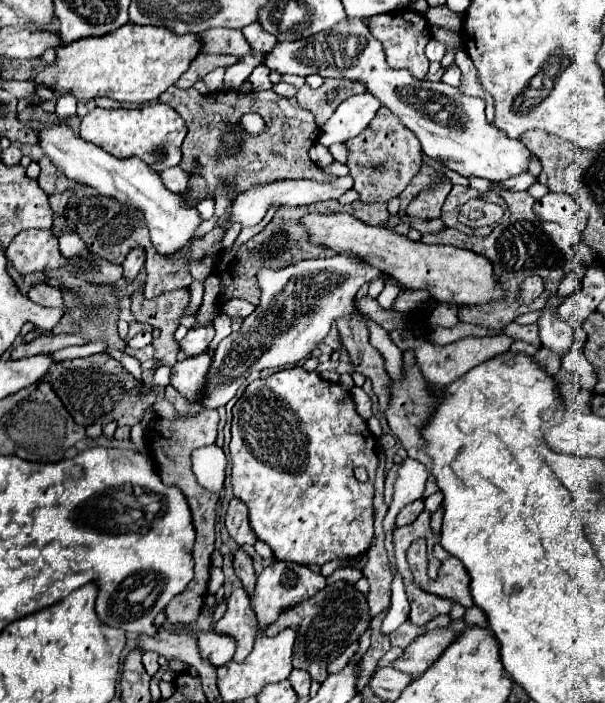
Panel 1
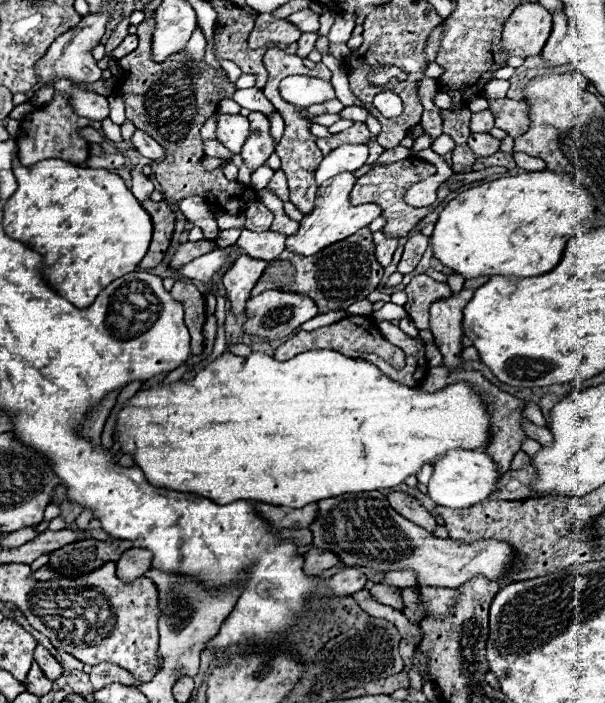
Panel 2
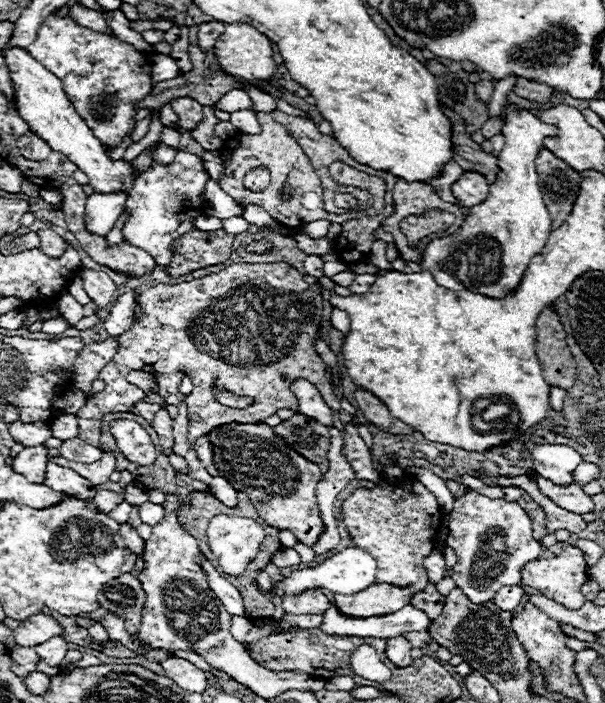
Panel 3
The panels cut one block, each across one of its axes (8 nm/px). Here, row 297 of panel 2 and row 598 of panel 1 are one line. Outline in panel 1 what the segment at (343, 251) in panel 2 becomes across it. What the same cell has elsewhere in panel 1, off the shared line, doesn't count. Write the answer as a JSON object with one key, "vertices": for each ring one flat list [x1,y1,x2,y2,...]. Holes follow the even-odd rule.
{"vertices":[[344,580,332,586,326,586,324,590,318,590,316,596,308,598,306,602,300,602,300,606,292,606,292,610,282,610,280,618,274,622,274,626,266,626,262,632,266,636,278,634,282,628,294,628,296,630,296,644,294,644,294,668,310,672,312,680,324,682,328,678,326,666,336,656,340,656,348,644,356,642,370,626,370,606,366,600,366,594,360,592,354,584,348,584]]}

